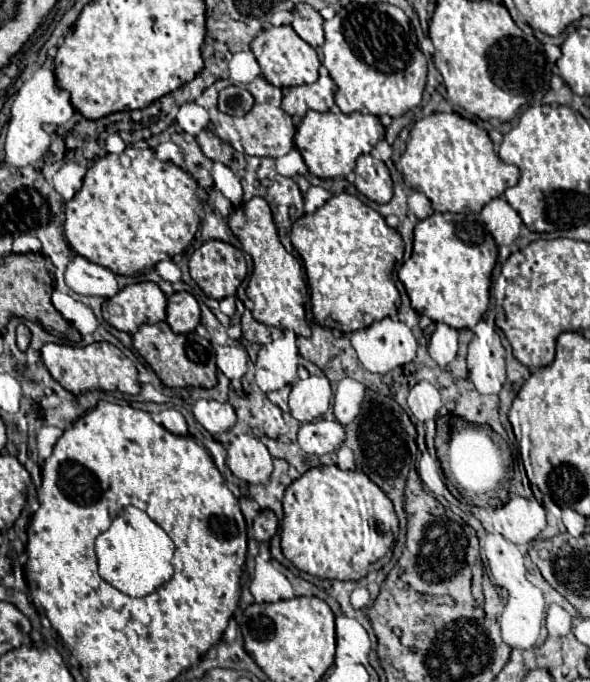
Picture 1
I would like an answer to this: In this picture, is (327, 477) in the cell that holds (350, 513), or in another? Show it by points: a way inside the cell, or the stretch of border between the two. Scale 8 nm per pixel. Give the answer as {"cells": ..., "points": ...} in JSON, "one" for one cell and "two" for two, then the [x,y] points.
{"cells":"one","points":[[354,509]]}

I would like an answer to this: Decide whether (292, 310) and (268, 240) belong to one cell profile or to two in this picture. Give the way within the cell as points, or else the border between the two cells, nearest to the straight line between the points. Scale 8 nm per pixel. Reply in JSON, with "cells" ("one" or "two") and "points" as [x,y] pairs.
{"cells":"one","points":[[293,309]]}

